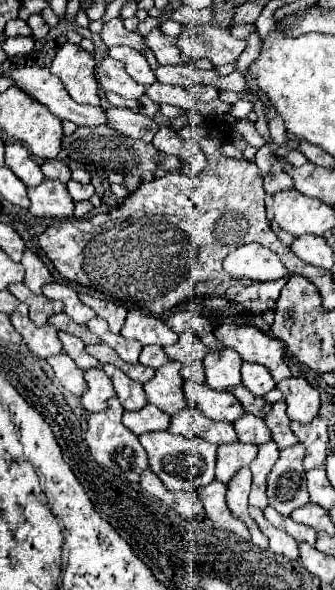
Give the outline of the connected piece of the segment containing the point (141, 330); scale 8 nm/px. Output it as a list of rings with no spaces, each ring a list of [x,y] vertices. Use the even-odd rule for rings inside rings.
[[[132,309],[128,311],[128,317],[124,321],[124,327],[120,331],[126,339],[136,339],[140,341],[142,345],[174,345],[178,335],[166,327],[160,319],[152,317],[152,315],[146,315],[144,311],[138,311],[138,309]]]

